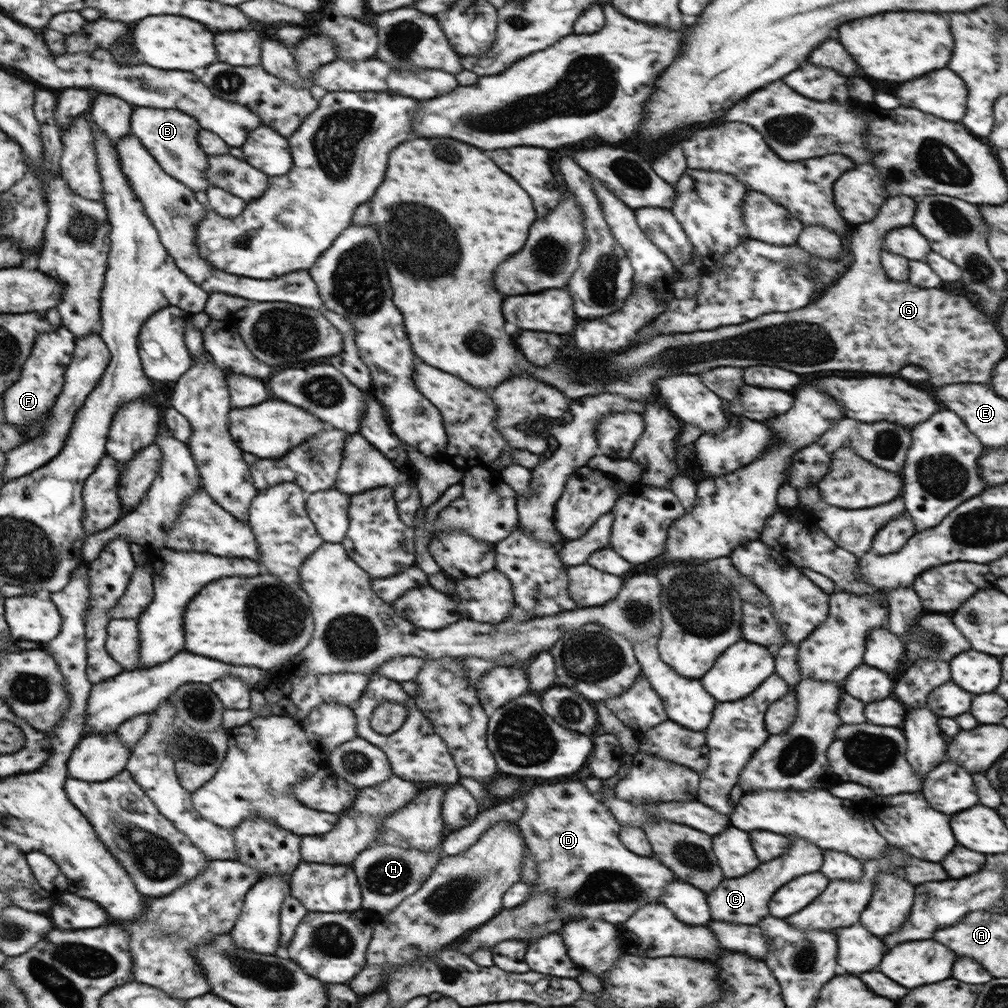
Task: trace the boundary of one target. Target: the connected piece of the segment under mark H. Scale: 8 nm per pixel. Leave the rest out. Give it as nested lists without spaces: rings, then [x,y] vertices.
[[[390,844],[366,848],[357,854],[350,866],[360,884],[361,906],[370,912],[389,913],[408,896],[417,892],[424,881],[432,875],[443,855],[439,850],[421,852],[420,850],[407,850]]]

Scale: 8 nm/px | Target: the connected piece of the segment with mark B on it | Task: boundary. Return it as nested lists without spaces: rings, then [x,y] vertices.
[[[133,107],[131,132],[141,139],[146,151],[178,182],[185,183],[190,190],[206,191],[210,187],[208,179],[204,177],[204,170],[208,168],[208,155],[201,150],[197,141],[200,129],[196,118],[180,110]]]

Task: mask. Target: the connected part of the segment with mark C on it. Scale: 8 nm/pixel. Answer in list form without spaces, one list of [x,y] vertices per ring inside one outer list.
[[[790,838],[790,850],[788,854],[770,860],[768,864],[760,864],[752,874],[742,876],[742,878],[726,878],[718,884],[716,889],[711,890],[707,894],[707,904],[710,906],[710,914],[712,920],[718,922],[732,922],[732,924],[758,924],[762,918],[766,918],[769,912],[770,898],[774,896],[774,892],[778,888],[782,888],[784,884],[788,884],[790,880],[802,876],[802,874],[810,874],[810,872],[818,872],[822,866],[823,852],[818,850],[814,844],[802,840],[802,838]]]

